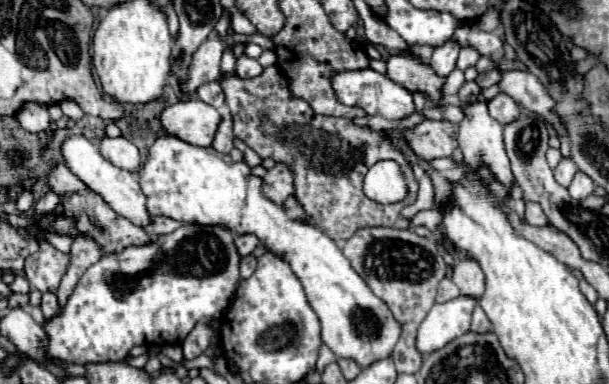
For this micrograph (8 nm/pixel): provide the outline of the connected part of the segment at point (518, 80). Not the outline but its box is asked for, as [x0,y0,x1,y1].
[498,70,570,158]

